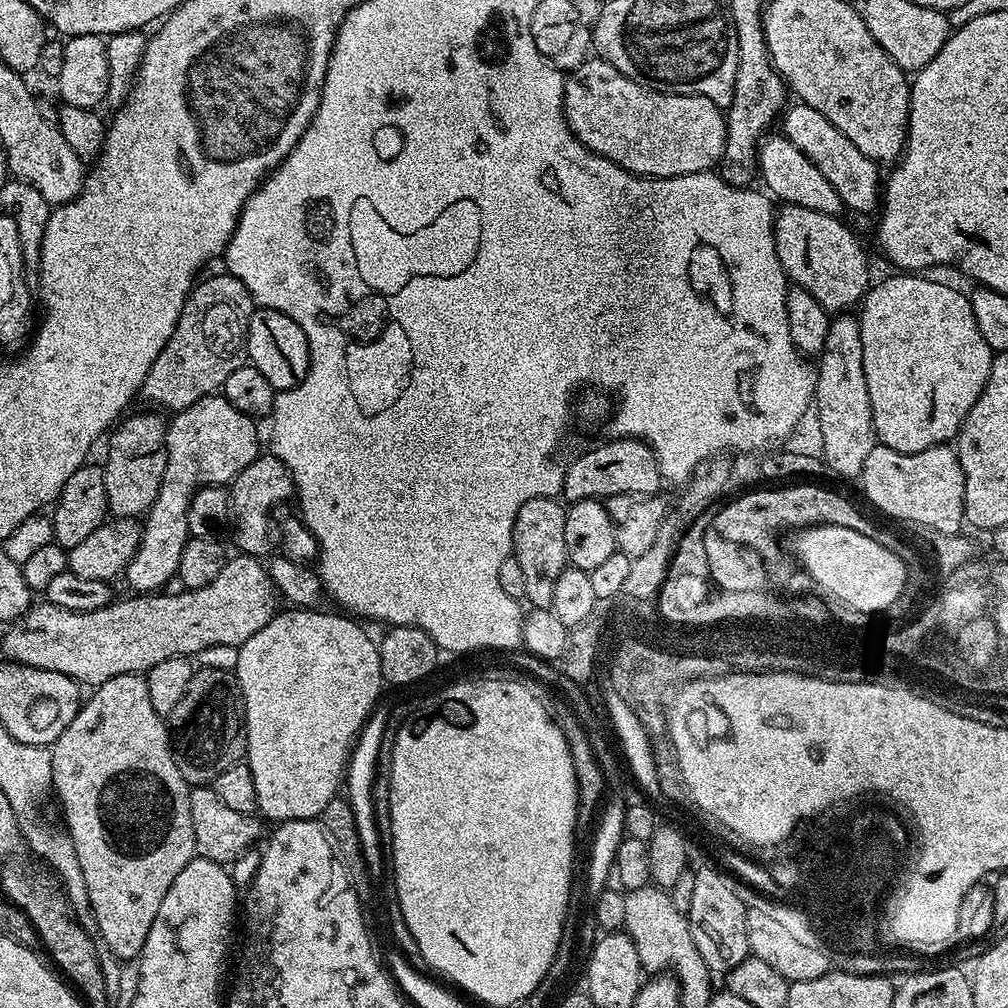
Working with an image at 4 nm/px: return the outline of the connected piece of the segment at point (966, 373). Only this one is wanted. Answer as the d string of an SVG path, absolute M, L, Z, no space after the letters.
M896 274L900 276L888 276L871 285L864 294L864 299L858 308L860 322L860 337L862 338L862 366L866 370L866 390L870 390L870 406L874 418L874 430L879 443L886 445L890 450L898 450L906 454L921 452L927 448L933 448L939 444L948 444L964 424L966 414L978 402L982 390L986 386L986 378L990 378L990 366L992 365L993 351L986 346L982 339L982 333L978 330L978 322L974 322L974 310L972 301L964 296L956 288L948 284L939 284L936 280L927 280L924 274Z

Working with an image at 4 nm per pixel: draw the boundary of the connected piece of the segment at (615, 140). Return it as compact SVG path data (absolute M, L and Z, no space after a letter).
M587 58L567 73L564 81L564 117L568 129L578 138L578 142L602 158L610 158L610 162L628 172L645 178L685 176L715 169L721 163L728 137L725 113L714 102L710 102L710 98L653 92L626 78L614 70L614 66L599 58Z

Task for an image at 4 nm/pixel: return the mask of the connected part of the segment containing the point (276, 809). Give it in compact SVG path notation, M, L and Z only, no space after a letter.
M288 610L281 611L272 617L258 634L246 638L246 642L239 647L238 660L234 669L234 675L240 684L240 693L244 699L244 722L248 730L248 750L246 762L250 766L250 774L254 774L254 794L258 794L256 807L259 815L265 821L283 822L285 820L314 820L319 817L321 810L341 791L340 779L345 779L346 769L350 764L350 753L357 741L361 728L372 714L380 699L380 649L375 639L371 640L358 625L355 619L347 615L335 616L325 610Z

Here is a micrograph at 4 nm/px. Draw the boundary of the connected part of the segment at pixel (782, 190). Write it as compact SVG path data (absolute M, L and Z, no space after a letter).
M765 135L756 149L756 166L759 179L764 179L763 187L777 201L780 199L784 204L806 206L806 210L818 210L831 216L840 216L842 205L838 190L834 190L834 186L830 186L830 182L822 178L818 166L814 166L814 162L810 162L810 158L806 158L806 154L802 154L802 150L798 150L798 146L794 146L794 142L787 140L784 135L772 135Z

